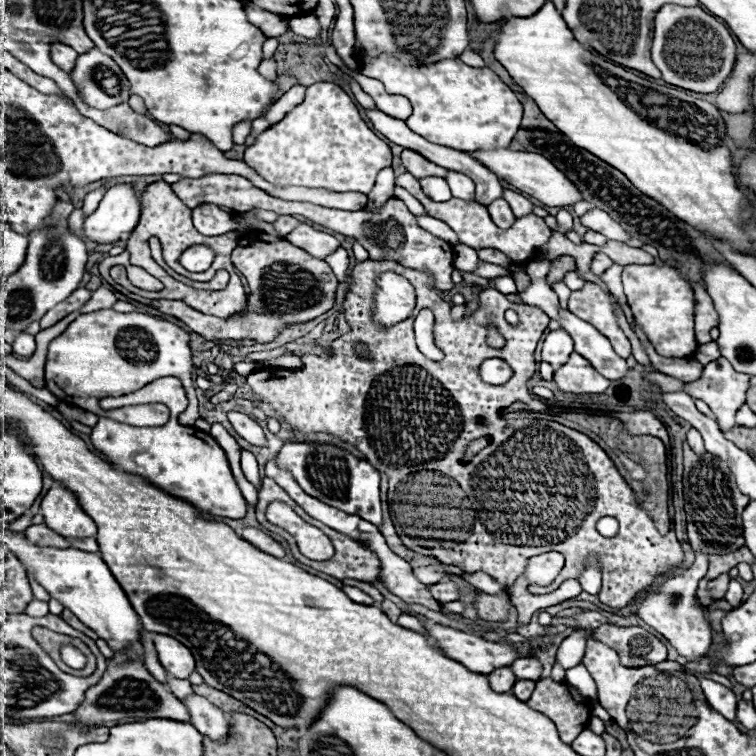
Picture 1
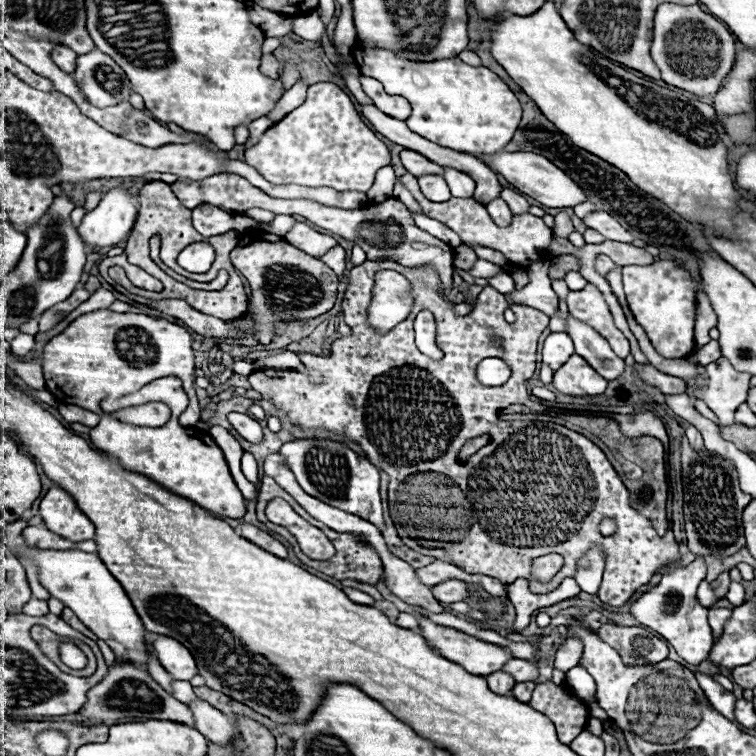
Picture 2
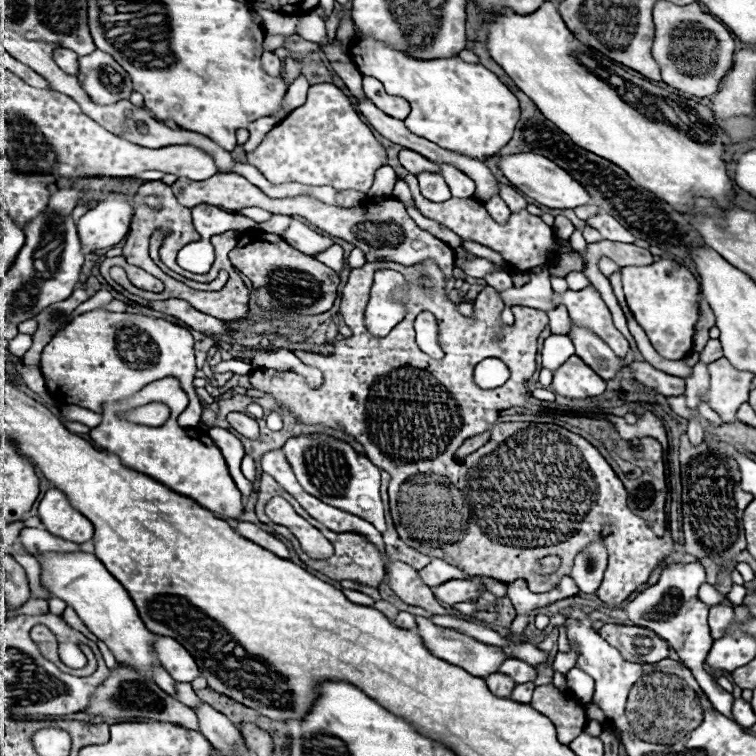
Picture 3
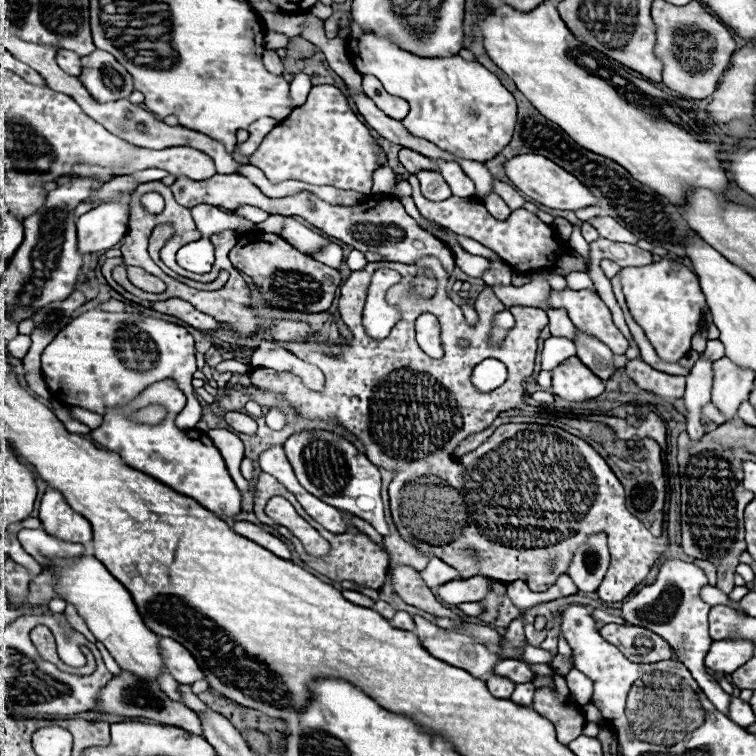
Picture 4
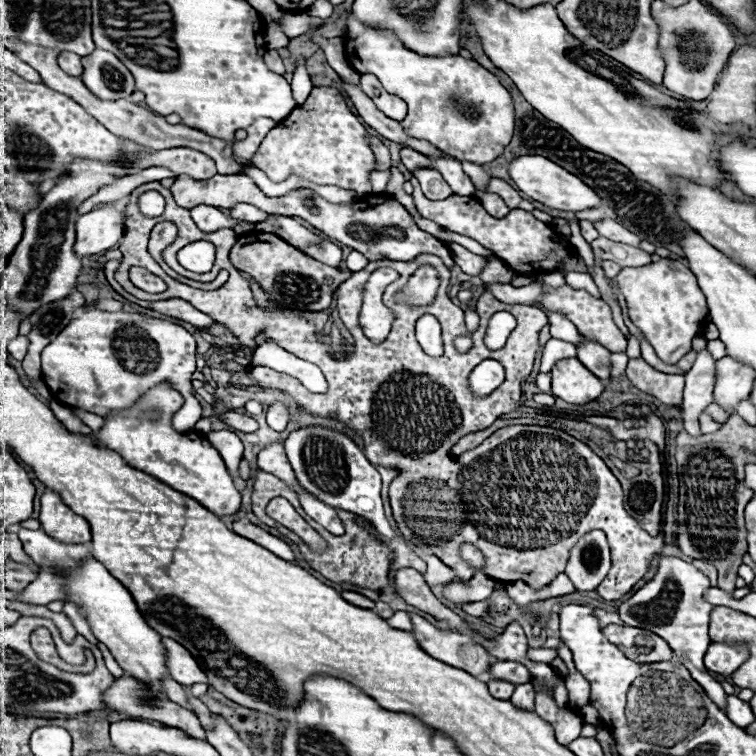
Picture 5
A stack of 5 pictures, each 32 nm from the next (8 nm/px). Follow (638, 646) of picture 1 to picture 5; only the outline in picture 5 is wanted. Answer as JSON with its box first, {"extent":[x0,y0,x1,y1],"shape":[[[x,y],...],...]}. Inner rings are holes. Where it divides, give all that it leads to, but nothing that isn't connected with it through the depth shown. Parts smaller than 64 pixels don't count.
{"extent":[602,624,674,662],"shape":[[[608,624],[606,628],[602,628],[602,634],[612,644],[616,644],[624,652],[624,656],[636,662],[662,662],[672,660],[674,656],[670,646],[660,636],[644,628]]]}

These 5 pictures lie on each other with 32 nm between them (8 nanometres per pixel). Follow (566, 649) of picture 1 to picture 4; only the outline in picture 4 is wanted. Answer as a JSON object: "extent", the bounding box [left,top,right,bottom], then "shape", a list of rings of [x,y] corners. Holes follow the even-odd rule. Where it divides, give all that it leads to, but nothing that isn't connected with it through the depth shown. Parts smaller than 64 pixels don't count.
{"extent":[552,654,574,676],"shape":[[[556,654],[556,658],[552,660],[552,668],[554,668],[554,672],[566,676],[570,672],[570,668],[572,668],[572,662],[574,662],[572,658],[564,658],[562,654]]]}

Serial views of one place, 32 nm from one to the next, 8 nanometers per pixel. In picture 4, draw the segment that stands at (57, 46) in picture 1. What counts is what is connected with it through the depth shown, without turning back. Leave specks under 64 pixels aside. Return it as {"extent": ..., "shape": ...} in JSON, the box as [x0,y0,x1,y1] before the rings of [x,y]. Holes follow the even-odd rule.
{"extent":[56,50,80,76],"shape":[[[58,50],[56,52],[56,62],[58,66],[68,72],[70,76],[78,76],[80,74],[80,56],[76,56],[74,52],[68,50]]]}

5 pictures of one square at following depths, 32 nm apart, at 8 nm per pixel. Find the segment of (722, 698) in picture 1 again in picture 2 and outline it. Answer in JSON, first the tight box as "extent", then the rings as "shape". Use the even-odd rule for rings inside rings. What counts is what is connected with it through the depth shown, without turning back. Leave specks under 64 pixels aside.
{"extent":[694,672,736,720],"shape":[[[694,672],[706,698],[710,700],[712,708],[718,710],[722,716],[726,716],[728,720],[734,720],[734,704],[736,704],[736,698],[730,690],[726,690],[724,686],[720,686],[718,682],[714,682],[708,674],[702,674],[702,672]]]}

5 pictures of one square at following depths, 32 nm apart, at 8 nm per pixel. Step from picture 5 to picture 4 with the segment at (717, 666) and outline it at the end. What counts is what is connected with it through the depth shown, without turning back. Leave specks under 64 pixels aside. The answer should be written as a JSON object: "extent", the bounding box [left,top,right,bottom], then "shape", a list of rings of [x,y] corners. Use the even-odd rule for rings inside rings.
{"extent":[706,638,754,674],"shape":[[[730,638],[730,640],[718,640],[710,646],[710,652],[706,656],[706,666],[732,674],[736,668],[746,664],[754,656],[754,642],[746,638]]]}

